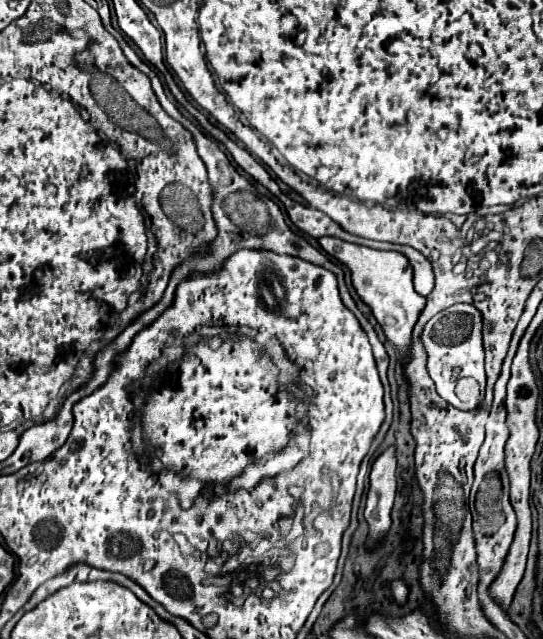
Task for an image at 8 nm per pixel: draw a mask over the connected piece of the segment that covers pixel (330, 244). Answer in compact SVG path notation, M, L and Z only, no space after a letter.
M323 237L319 245L335 259L345 263L351 269L351 281L359 297L371 307L377 323L381 325L387 341L397 347L401 353L401 363L409 361L409 347L413 327L425 309L425 299L413 289L413 269L403 253L397 251L377 251L353 243L345 243L337 237Z

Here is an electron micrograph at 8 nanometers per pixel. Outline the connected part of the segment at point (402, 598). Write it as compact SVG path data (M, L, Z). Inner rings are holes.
M395 579L391 583L391 593L393 593L393 599L399 605L405 605L407 603L407 597L409 597L409 585L403 579Z

